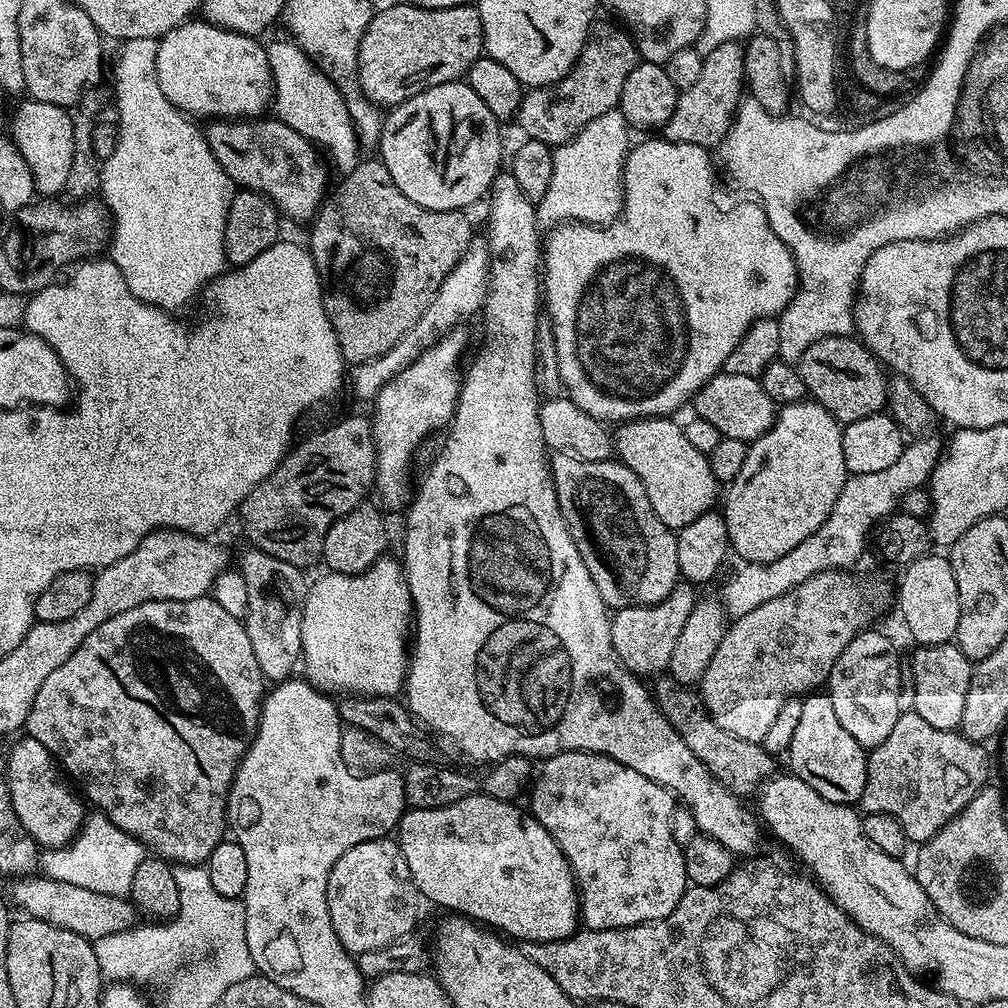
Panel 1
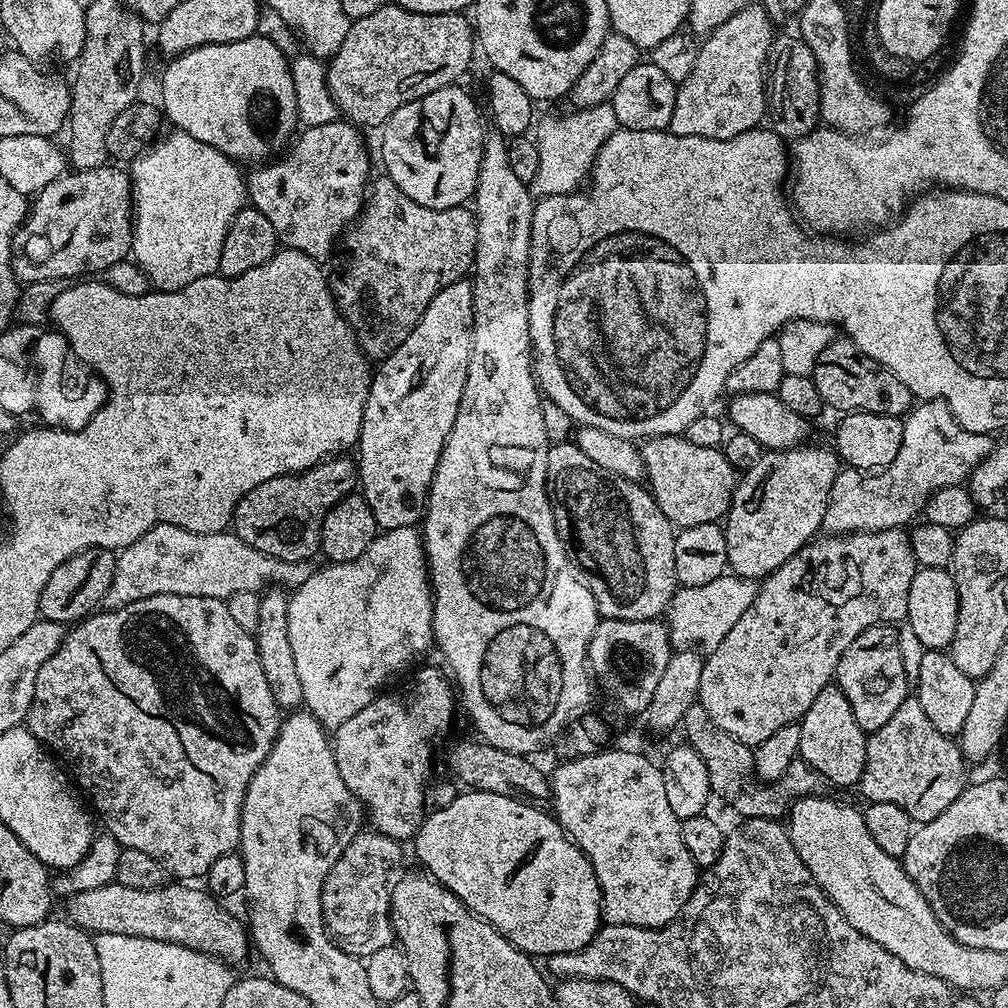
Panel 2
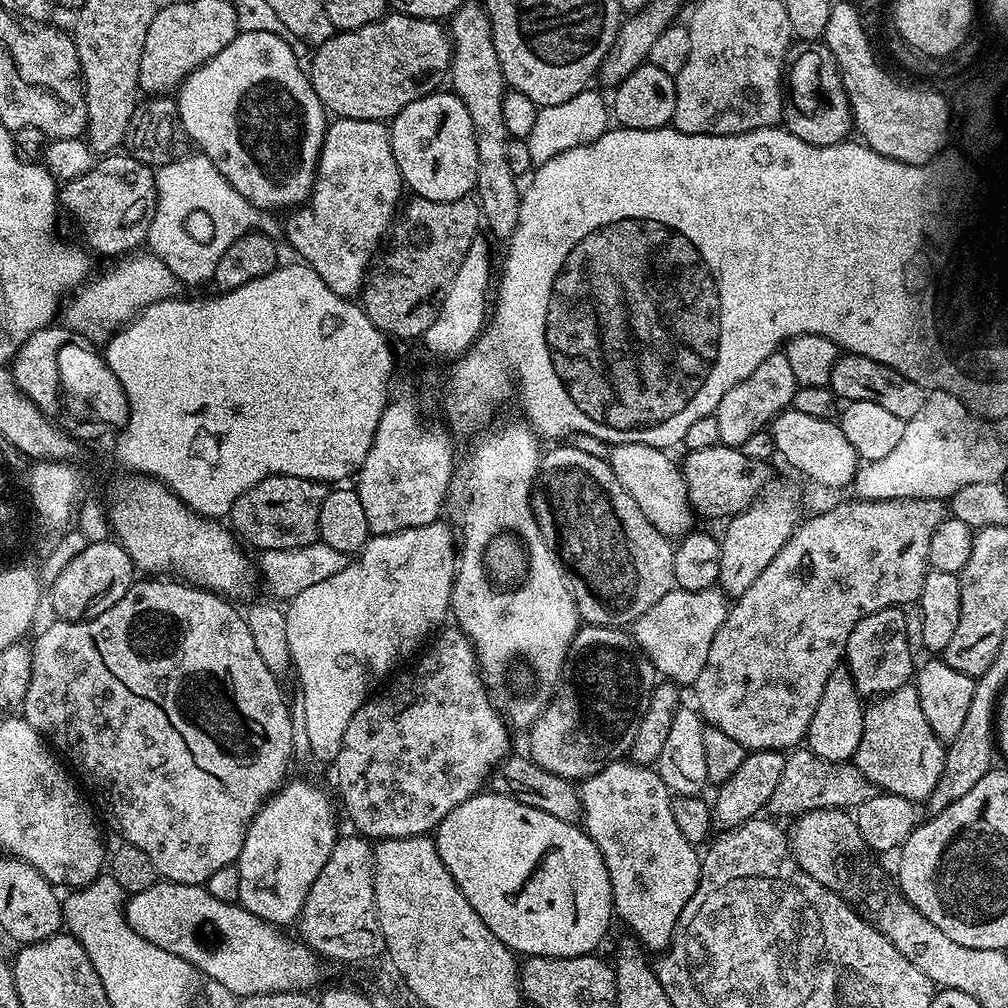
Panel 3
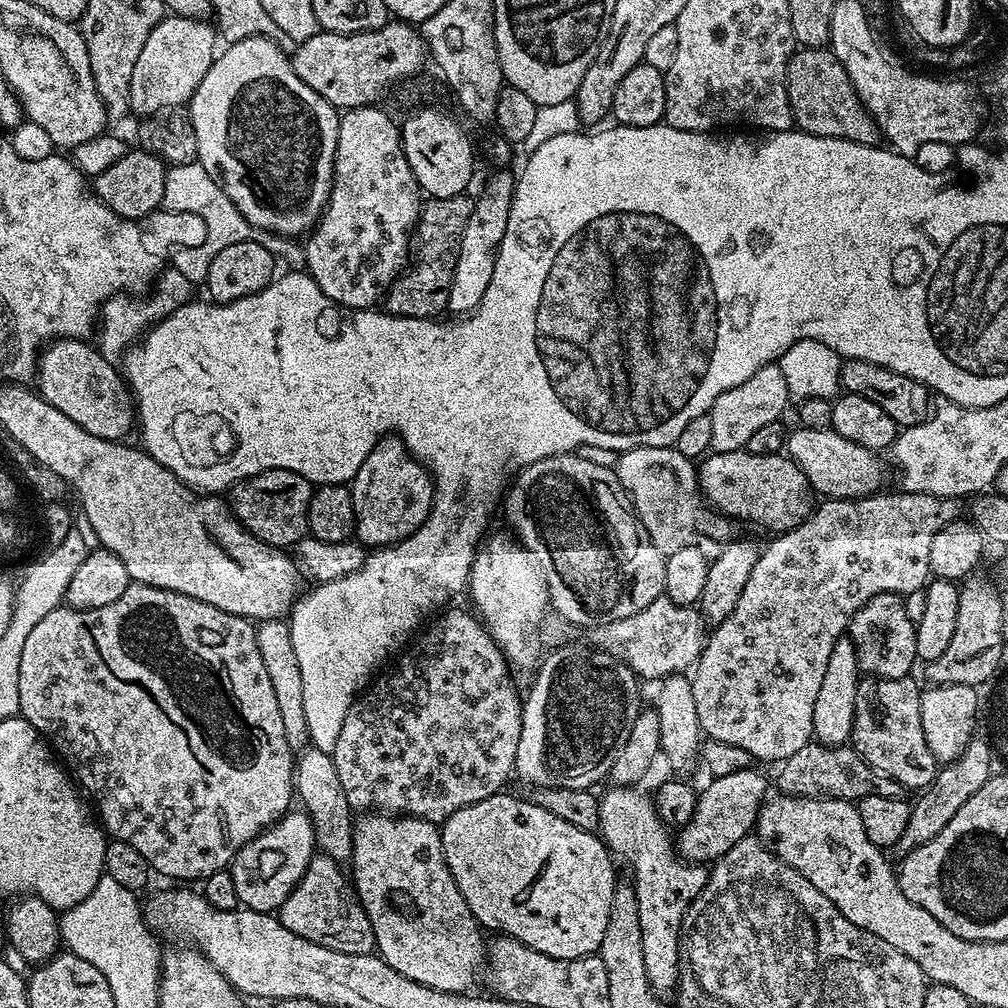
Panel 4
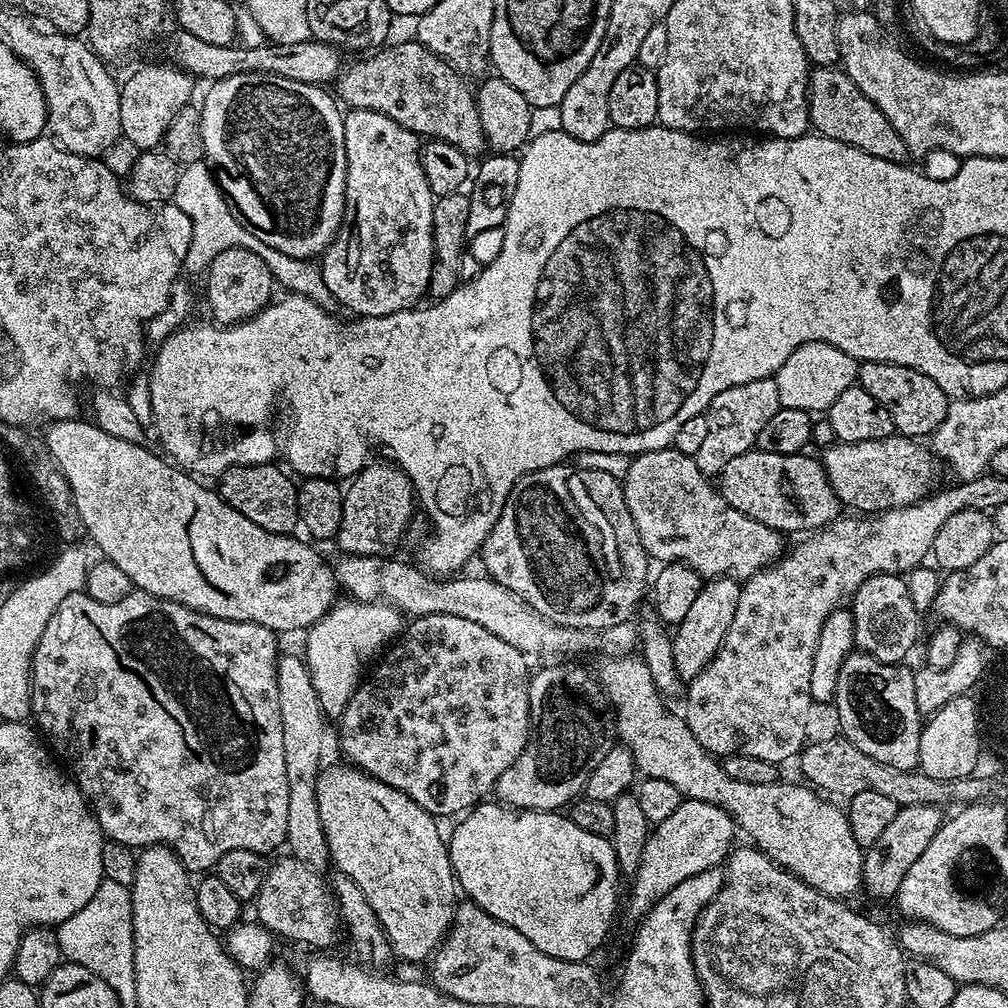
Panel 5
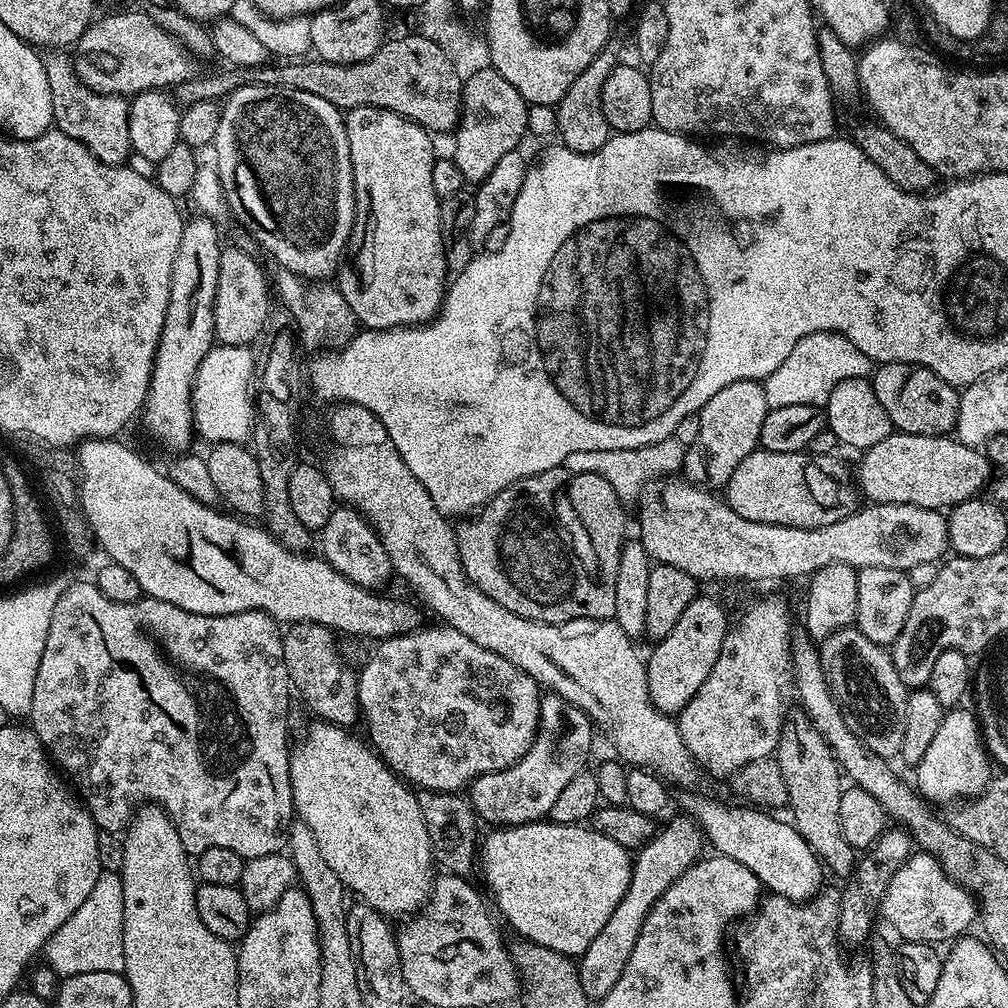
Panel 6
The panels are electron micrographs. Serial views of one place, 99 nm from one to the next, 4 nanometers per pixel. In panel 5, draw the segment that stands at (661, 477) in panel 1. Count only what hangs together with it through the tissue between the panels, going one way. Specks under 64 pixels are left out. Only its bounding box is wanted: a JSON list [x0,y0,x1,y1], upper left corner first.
[720,450,842,534]

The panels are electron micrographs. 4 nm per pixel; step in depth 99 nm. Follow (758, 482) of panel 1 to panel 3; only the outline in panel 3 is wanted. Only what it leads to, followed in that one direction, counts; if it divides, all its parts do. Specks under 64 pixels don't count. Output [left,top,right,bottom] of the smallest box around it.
[717,483,801,598]

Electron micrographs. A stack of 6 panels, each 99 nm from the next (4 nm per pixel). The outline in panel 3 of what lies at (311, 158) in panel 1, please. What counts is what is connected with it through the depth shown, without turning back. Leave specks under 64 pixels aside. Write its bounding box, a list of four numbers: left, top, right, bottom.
[282,116,402,298]

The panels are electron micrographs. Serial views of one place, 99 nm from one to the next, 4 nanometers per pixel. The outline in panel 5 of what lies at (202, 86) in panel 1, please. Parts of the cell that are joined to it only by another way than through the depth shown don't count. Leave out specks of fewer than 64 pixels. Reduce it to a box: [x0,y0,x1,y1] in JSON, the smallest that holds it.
[199,72,346,258]

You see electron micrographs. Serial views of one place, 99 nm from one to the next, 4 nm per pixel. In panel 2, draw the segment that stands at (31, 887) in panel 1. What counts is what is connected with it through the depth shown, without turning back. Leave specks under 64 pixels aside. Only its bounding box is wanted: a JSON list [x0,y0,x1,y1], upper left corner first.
[66,882,250,966]

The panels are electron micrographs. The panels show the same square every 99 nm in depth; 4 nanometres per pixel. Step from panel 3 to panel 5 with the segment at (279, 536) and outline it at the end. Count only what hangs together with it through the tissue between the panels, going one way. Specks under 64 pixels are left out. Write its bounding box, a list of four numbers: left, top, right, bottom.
[218,462,298,536]

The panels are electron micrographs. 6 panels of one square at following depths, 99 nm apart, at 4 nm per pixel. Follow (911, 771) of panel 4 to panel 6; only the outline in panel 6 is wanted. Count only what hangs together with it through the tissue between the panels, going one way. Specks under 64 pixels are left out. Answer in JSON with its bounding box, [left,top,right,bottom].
[818,626,910,758]

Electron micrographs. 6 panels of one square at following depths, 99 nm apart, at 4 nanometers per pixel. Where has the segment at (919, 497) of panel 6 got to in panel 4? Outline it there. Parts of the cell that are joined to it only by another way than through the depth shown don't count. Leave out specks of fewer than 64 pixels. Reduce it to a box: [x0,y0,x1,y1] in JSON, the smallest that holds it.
[786,426,881,500]

